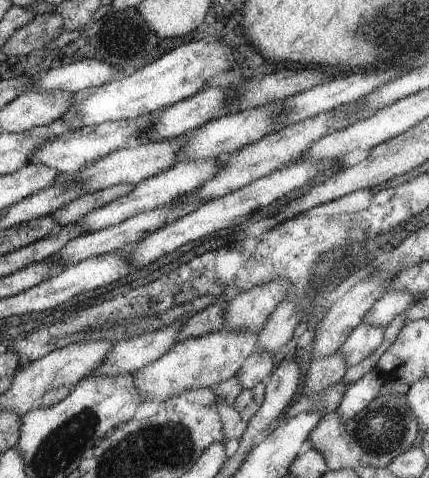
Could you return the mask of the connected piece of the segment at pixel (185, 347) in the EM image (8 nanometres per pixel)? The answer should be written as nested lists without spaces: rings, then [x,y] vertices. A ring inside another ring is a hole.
[[[219,330],[200,338],[187,338],[177,342],[167,353],[149,365],[143,366],[137,375],[137,389],[146,399],[140,404],[133,419],[144,419],[159,411],[160,403],[172,394],[199,388],[215,387],[218,383],[232,378],[256,351],[258,331]]]

